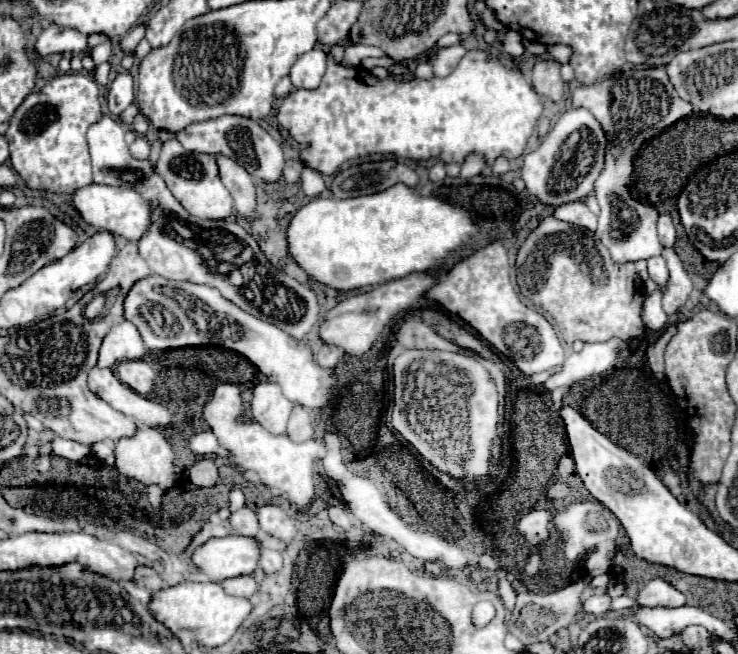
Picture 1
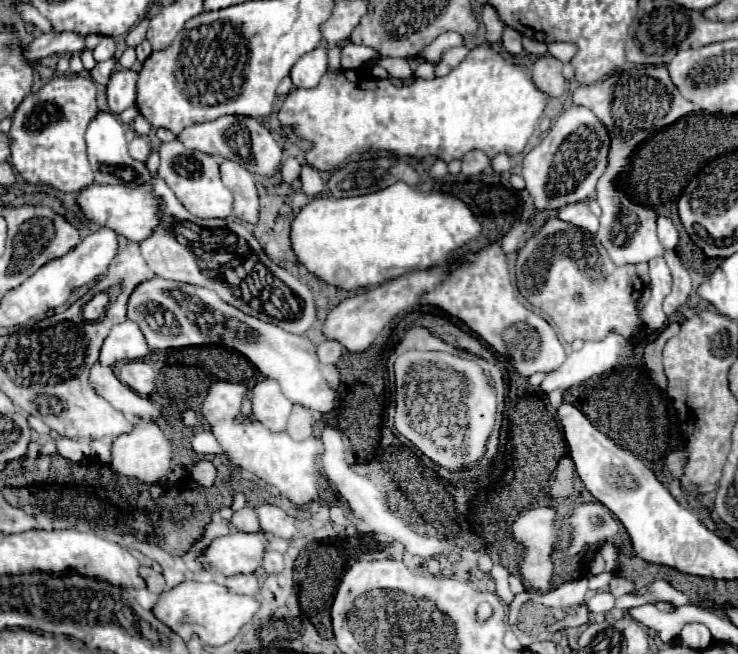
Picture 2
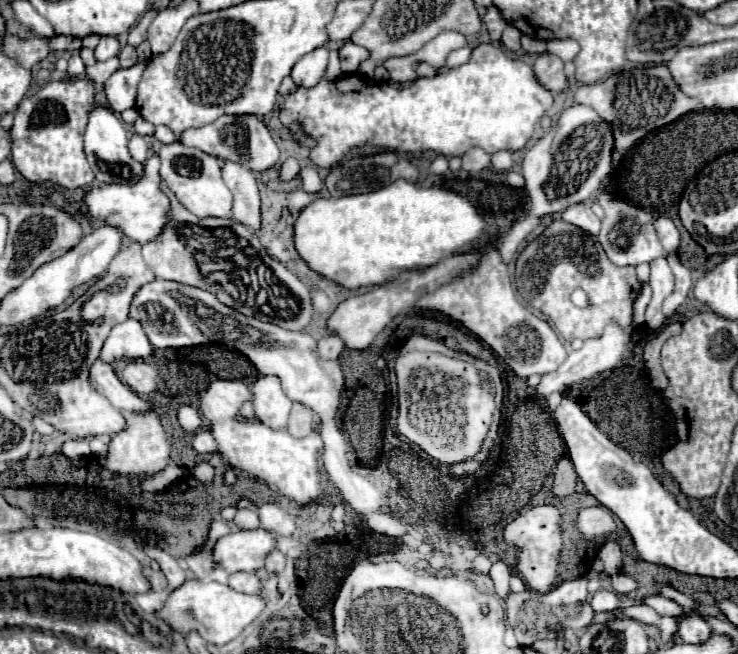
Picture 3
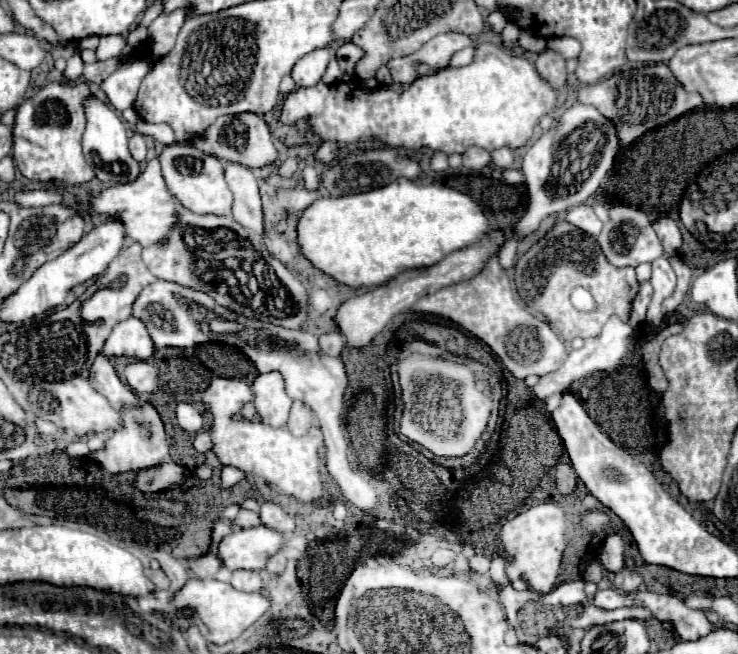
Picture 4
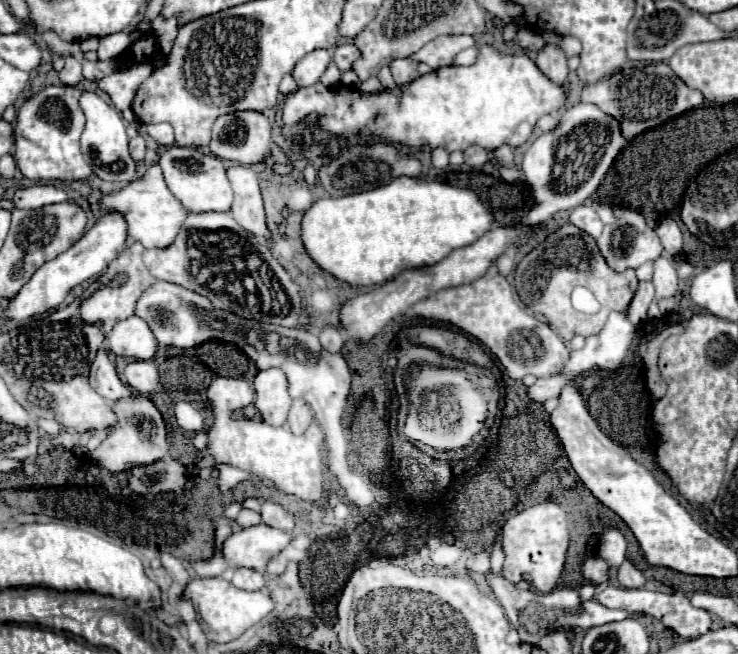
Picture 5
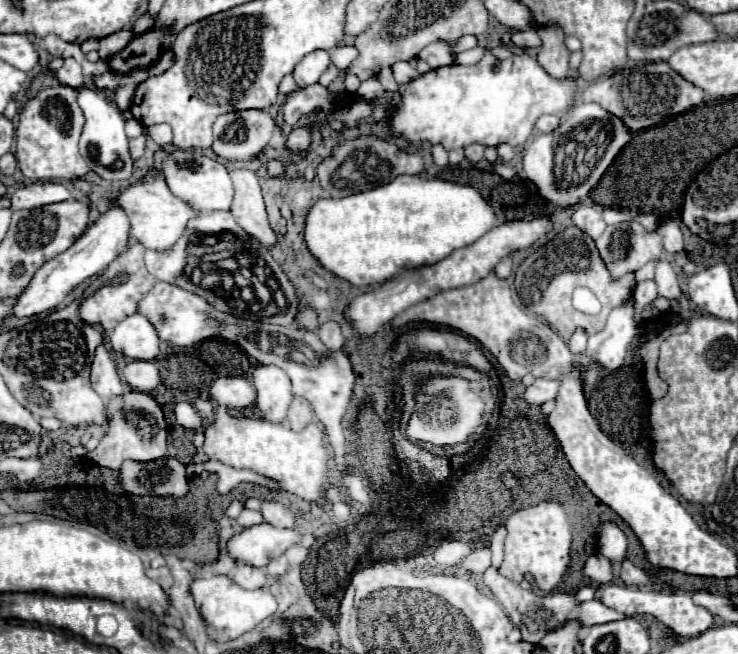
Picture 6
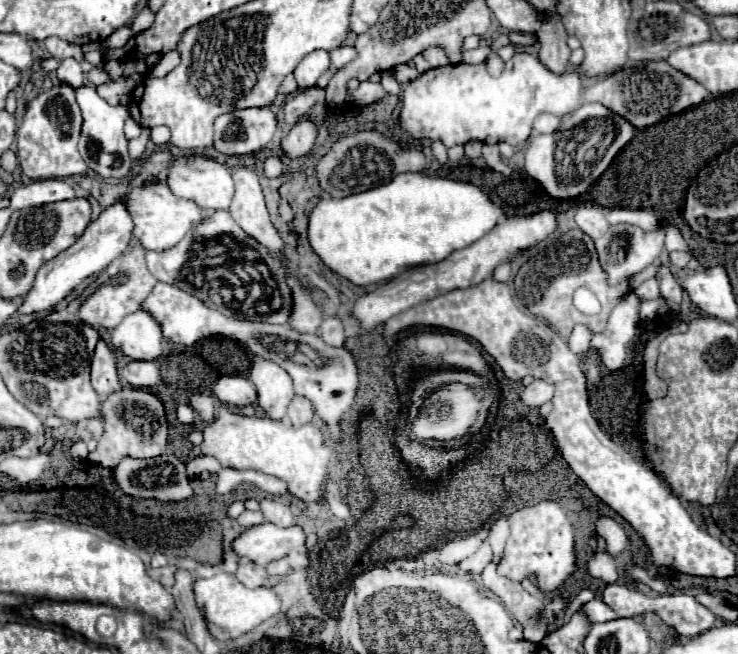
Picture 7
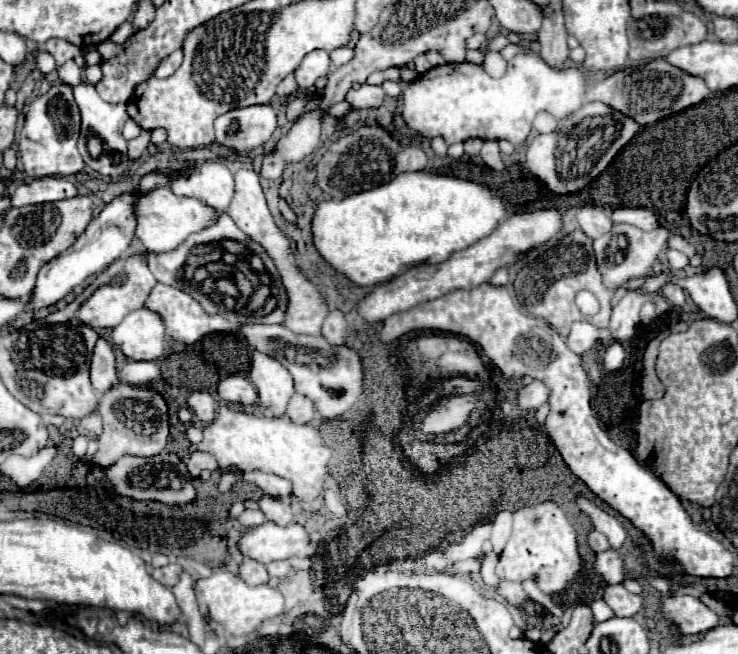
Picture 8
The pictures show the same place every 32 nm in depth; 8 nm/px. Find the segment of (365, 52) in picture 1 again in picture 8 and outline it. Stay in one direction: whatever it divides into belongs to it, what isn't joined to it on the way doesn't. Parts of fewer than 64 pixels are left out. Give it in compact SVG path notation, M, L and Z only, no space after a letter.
M344 46L344 48L338 48L338 50L334 50L332 54L330 54L330 58L332 58L332 64L338 68L338 66L342 66L342 64L346 64L350 58L354 56L354 50L352 48L348 48L348 46Z

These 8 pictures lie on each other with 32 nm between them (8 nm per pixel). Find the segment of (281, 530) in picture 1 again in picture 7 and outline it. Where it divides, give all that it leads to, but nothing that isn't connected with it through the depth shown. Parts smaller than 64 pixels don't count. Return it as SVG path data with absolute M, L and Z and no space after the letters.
M264 498L260 502L260 510L264 514L264 518L276 526L292 526L294 524L294 516L292 516L292 510L290 506L282 504L282 502L276 502L276 500L270 500L270 498Z

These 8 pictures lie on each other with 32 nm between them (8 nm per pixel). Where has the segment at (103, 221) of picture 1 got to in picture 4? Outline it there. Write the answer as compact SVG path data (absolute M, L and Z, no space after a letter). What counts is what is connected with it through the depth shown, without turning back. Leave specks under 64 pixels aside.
M154 158L148 162L146 172L136 178L130 184L124 186L112 186L102 192L98 192L92 200L92 212L102 214L102 216L120 216L126 226L126 236L132 240L140 242L142 246L154 246L154 244L164 244L172 230L180 222L180 210L182 206L178 200L168 192L162 172L160 172L160 162Z

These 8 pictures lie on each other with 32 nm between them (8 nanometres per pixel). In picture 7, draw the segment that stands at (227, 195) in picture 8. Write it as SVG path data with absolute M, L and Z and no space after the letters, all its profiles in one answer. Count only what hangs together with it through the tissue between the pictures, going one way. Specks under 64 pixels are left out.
M180 152L176 156L176 160L170 166L166 182L176 196L196 200L196 204L208 210L228 210L232 196L234 196L234 182L232 182L230 170L216 160L190 156L190 152Z

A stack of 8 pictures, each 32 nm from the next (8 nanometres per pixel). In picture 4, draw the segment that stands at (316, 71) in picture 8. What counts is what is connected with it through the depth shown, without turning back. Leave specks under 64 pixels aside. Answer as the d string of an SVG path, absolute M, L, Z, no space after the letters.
M328 48L312 50L304 58L300 58L296 62L296 66L292 68L292 78L294 78L296 86L318 84L326 66L328 66L328 62L330 62L330 50Z

